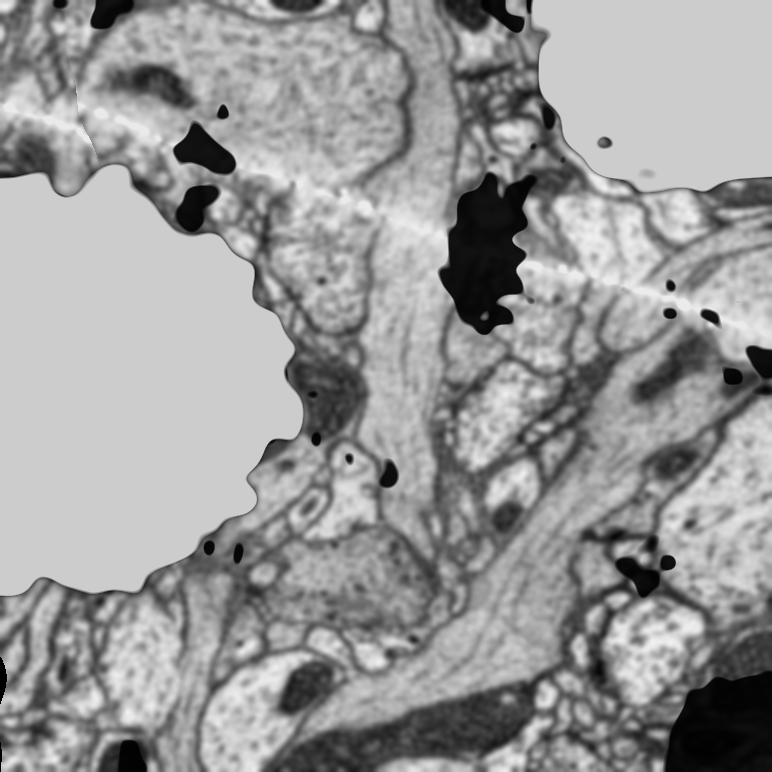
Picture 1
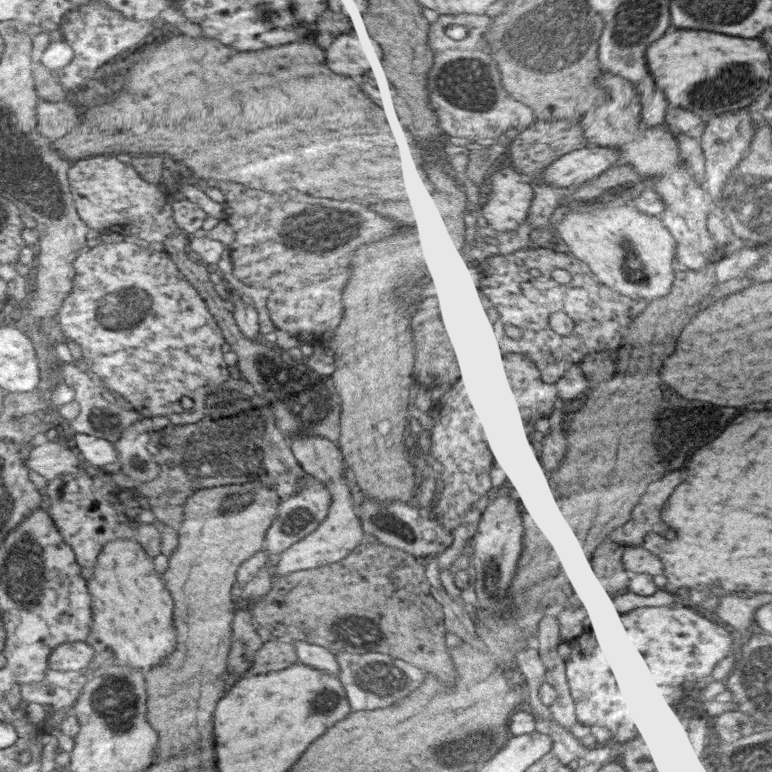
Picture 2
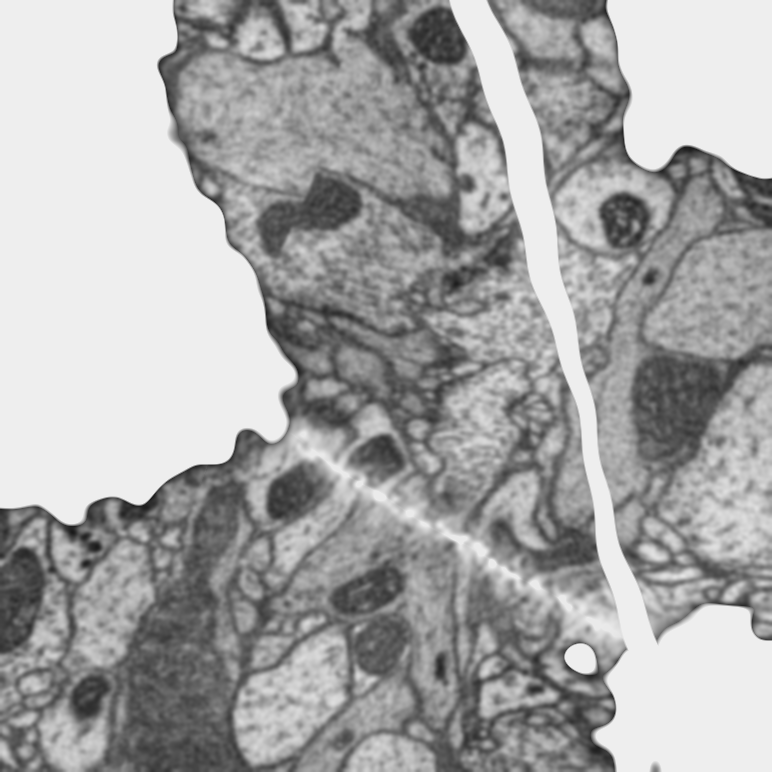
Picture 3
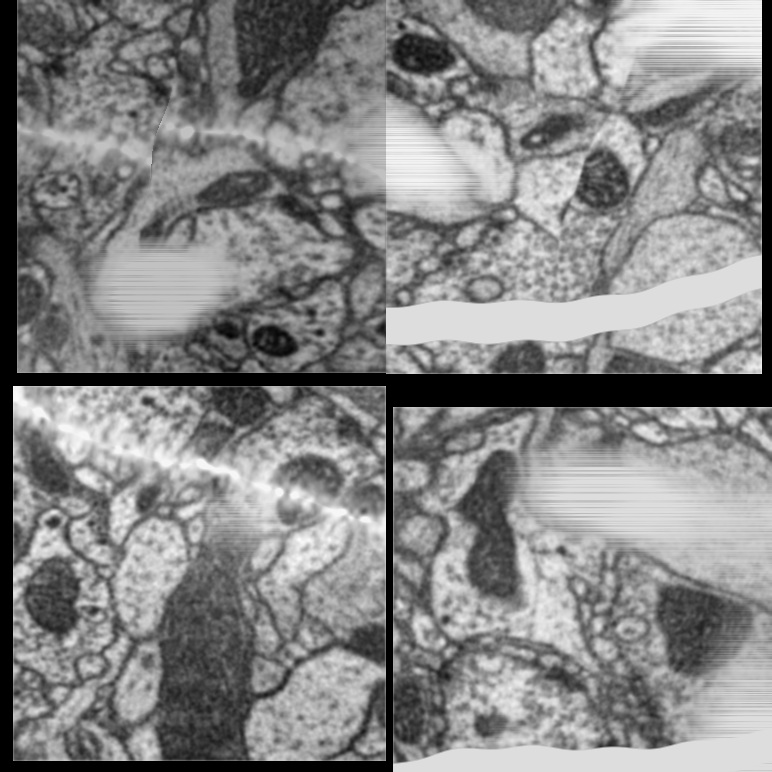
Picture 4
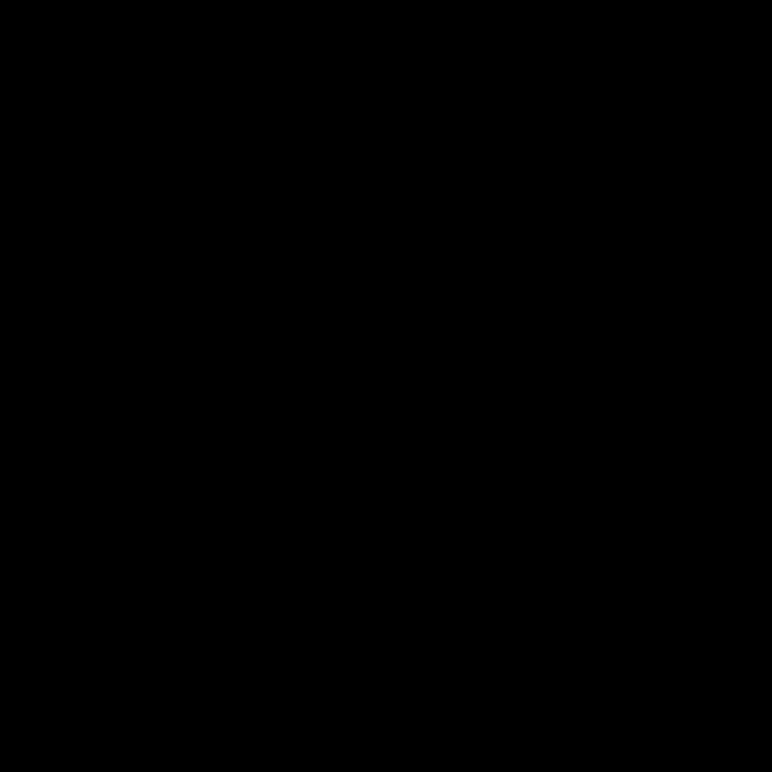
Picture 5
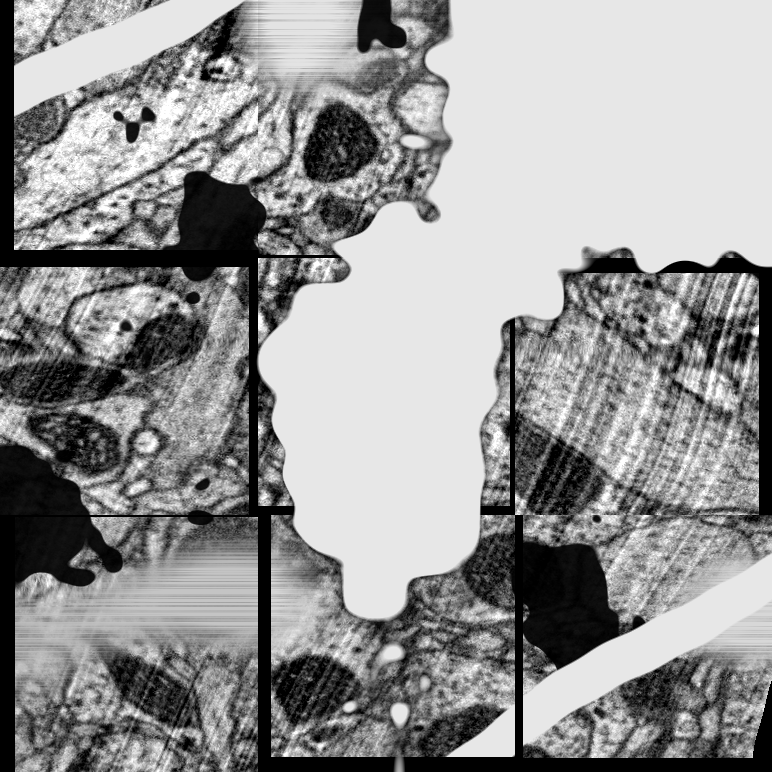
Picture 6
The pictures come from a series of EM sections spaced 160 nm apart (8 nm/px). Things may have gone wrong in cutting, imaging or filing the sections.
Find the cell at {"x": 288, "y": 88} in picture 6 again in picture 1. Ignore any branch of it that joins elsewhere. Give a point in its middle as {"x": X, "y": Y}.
{"x": 508, "y": 764}

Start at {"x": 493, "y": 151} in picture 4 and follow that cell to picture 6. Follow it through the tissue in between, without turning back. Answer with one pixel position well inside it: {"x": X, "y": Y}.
{"x": 712, "y": 385}

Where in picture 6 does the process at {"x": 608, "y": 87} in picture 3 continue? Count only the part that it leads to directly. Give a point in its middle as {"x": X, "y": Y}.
{"x": 56, "y": 283}

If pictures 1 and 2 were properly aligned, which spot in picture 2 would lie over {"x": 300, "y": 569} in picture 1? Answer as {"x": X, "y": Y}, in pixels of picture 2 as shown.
{"x": 294, "y": 593}

